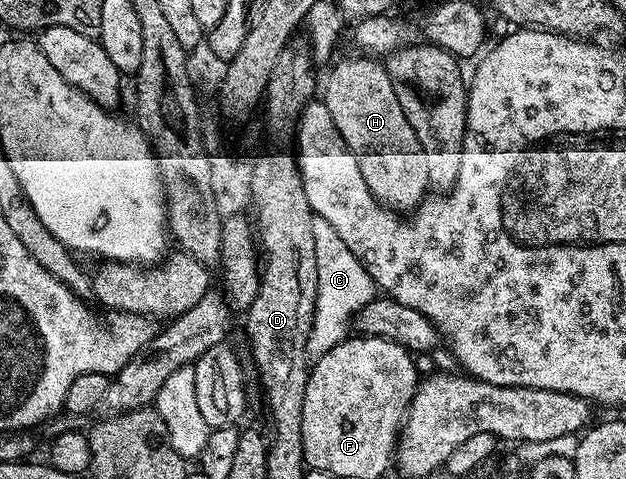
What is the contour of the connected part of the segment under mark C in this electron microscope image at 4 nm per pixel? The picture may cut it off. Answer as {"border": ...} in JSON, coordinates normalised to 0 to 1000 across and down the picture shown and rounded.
{"border":[[[511,453],[500,459],[497,526],[506,541],[506,624],[503,670],[490,701],[490,737],[506,749],[556,701],[558,668],[572,656],[577,641],[599,626],[602,597],[589,566],[583,566],[583,557],[570,541],[570,532],[564,532],[564,524],[551,516],[545,491],[538,491],[538,482],[532,482],[532,474],[526,474],[526,466],[519,466],[519,457]]]}

